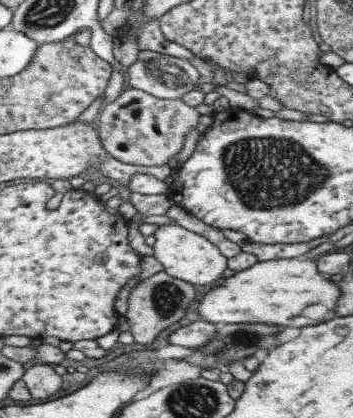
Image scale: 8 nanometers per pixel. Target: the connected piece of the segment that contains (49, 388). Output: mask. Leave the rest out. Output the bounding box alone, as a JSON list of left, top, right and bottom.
[21,364,62,399]

